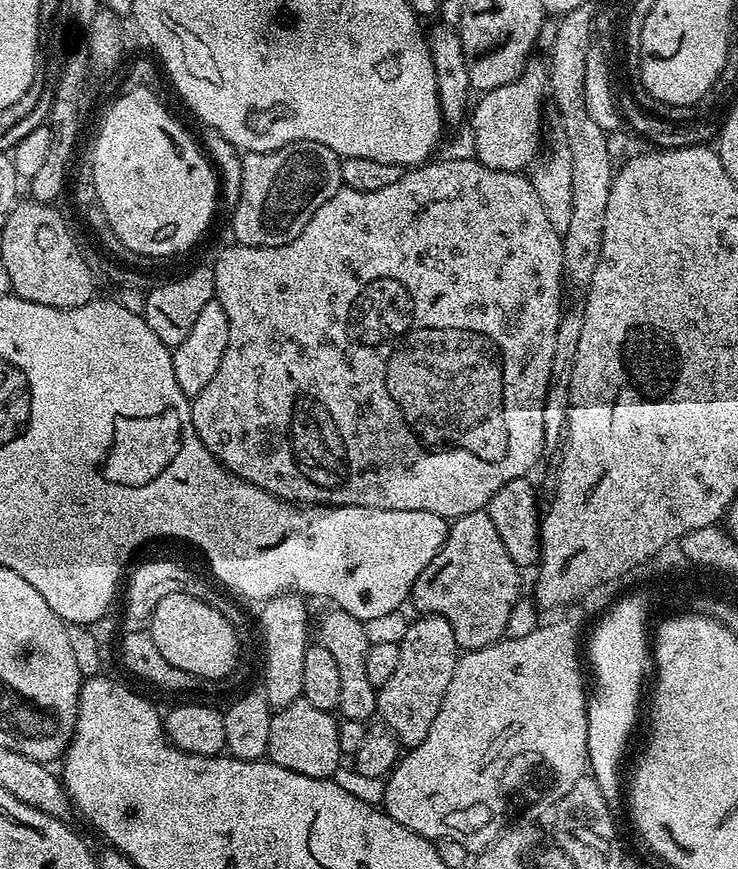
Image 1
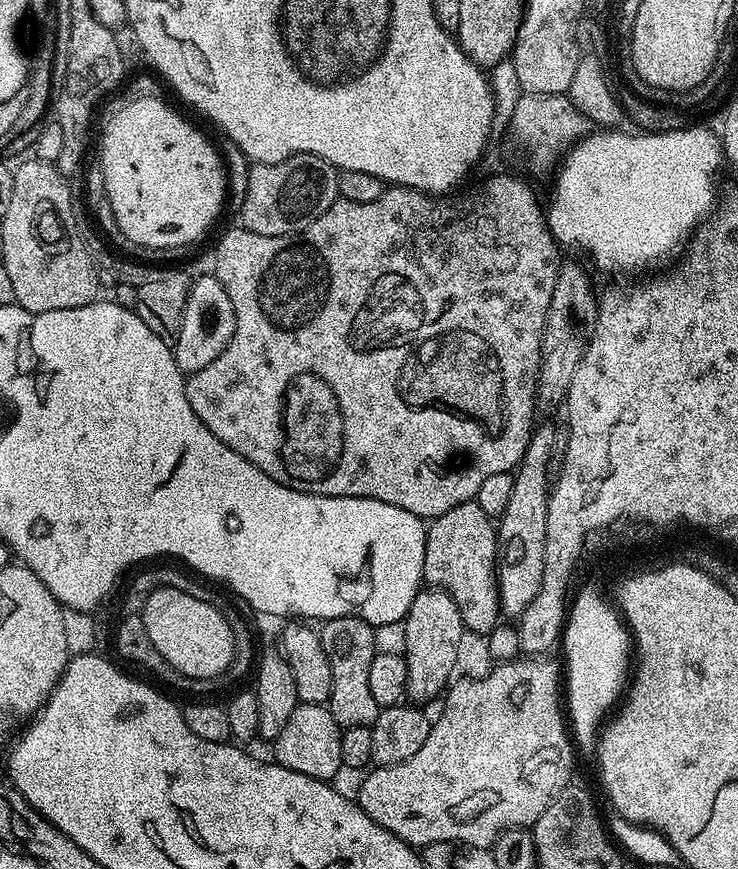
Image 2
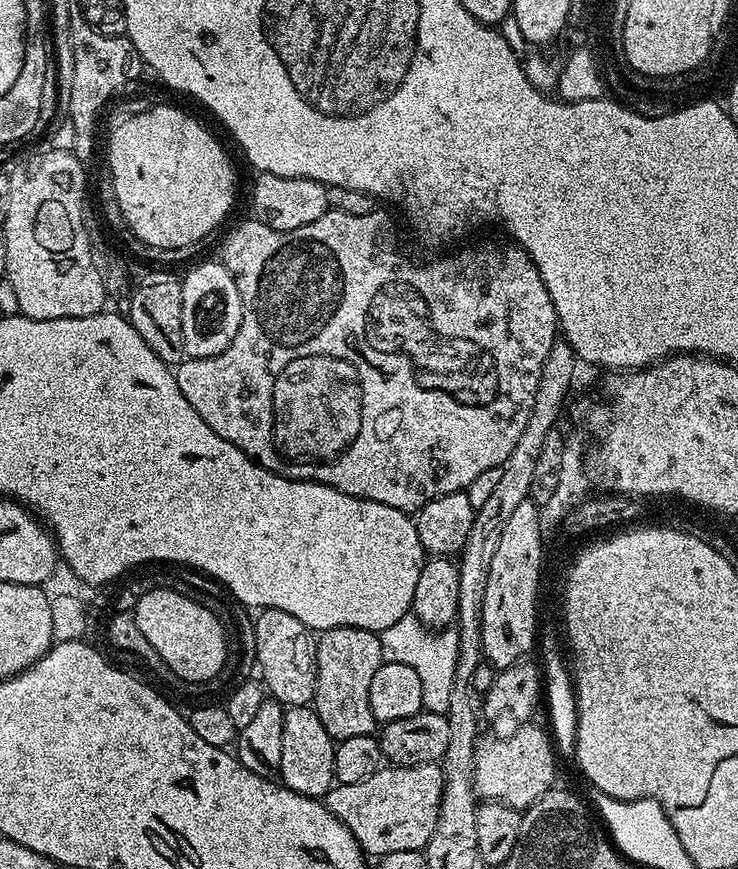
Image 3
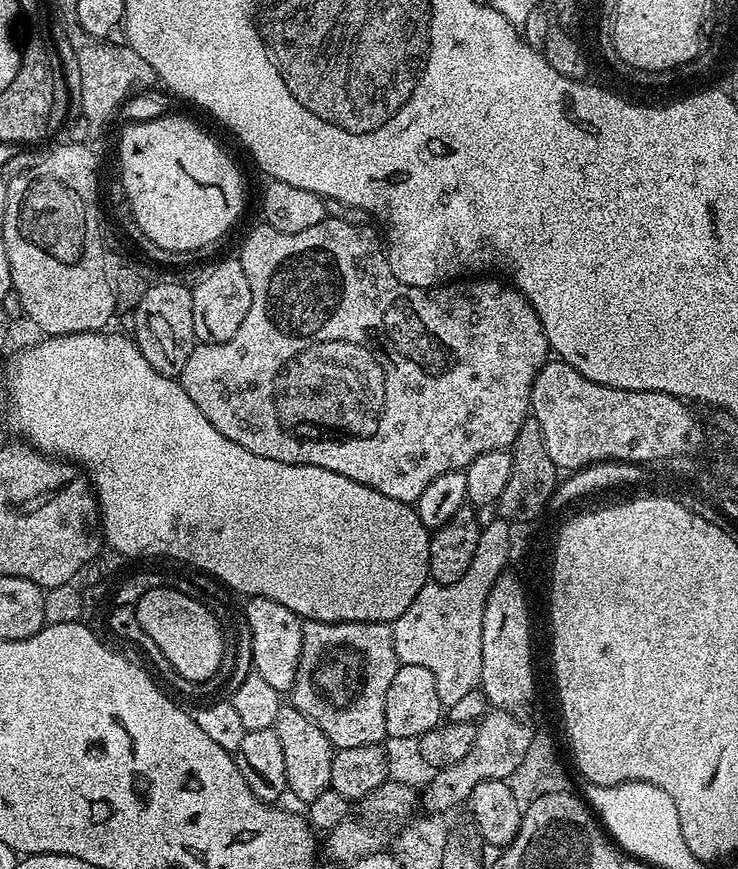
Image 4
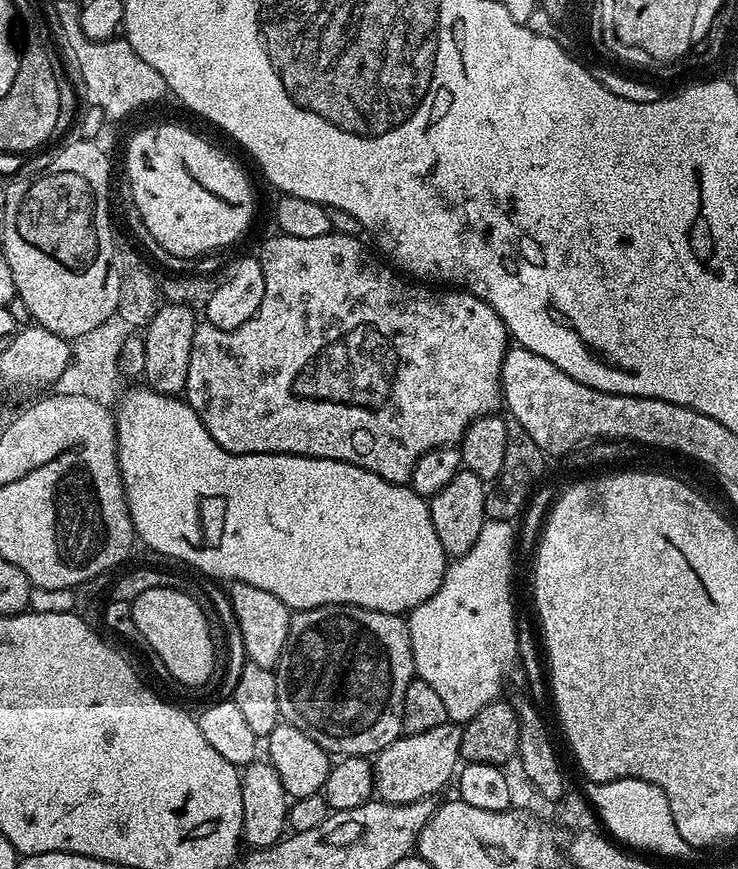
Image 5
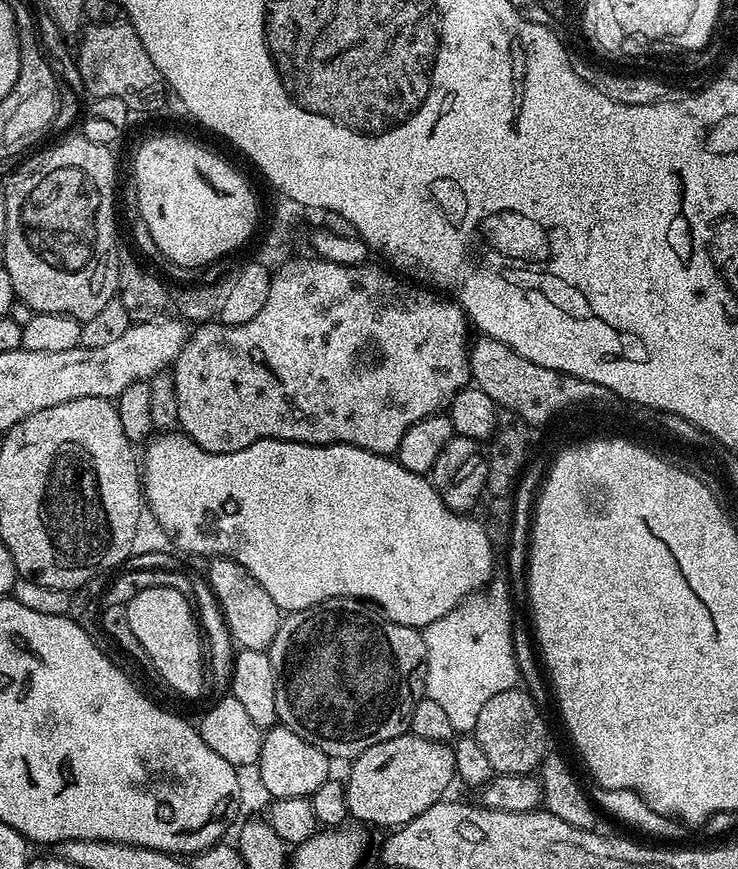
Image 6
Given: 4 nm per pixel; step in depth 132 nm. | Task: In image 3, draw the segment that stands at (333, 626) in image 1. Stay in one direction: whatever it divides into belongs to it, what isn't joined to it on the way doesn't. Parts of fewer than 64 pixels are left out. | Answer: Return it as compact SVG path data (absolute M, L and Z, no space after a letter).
M329 628L321 631L316 642L316 661L318 682L314 707L333 741L359 738L362 734L373 735L378 722L374 718L374 710L370 710L370 682L378 666L385 661L379 635L361 628Z

